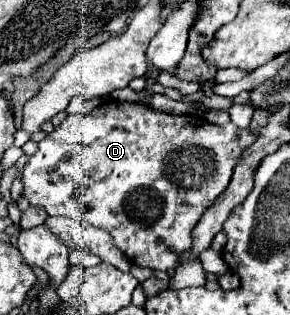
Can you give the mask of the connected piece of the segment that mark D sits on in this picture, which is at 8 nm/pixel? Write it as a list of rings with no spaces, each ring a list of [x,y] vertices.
[[[109,100],[89,114],[69,114],[37,144],[37,152],[21,172],[23,194],[31,206],[45,208],[49,216],[67,216],[107,230],[133,264],[167,272],[179,266],[183,252],[189,252],[195,224],[227,188],[237,158],[253,142],[255,134],[249,128],[239,130],[233,122],[213,126],[197,115],[173,116],[141,104]]]

